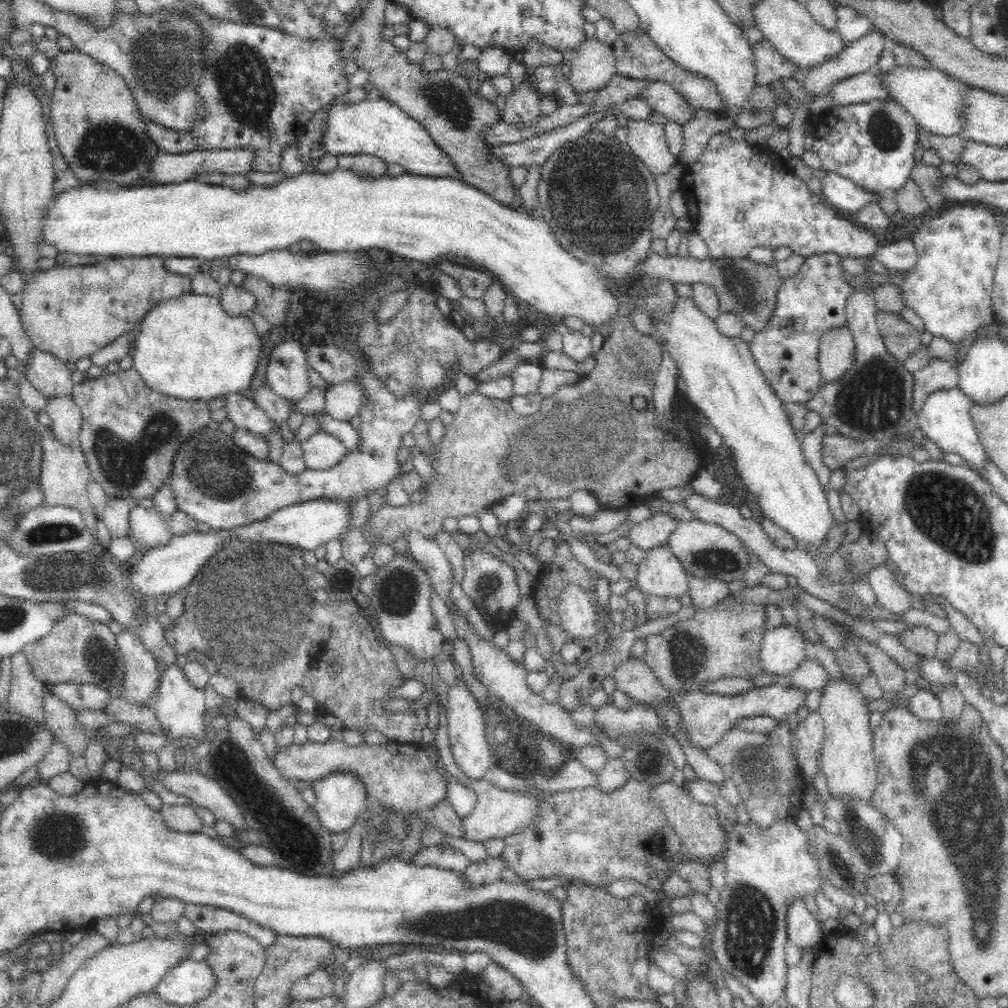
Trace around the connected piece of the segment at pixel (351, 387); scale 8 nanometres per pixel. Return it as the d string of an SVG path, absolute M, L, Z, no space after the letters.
M360 374L342 384L331 385L324 393L324 410L336 420L348 423L354 416L360 416L363 408L371 401Z

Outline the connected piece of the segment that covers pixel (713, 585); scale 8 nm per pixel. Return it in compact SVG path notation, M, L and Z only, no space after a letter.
M690 577L687 592L688 598L690 598L690 608L696 614L712 608L731 594L732 591L728 588L727 583L716 579Z

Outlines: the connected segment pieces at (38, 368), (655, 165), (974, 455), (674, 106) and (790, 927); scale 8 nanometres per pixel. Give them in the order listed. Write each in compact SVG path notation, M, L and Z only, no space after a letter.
M35 348L28 368L27 381L46 402L58 397L70 397L73 393L75 382L71 377L72 371L56 357Z
M631 121L628 127L628 142L630 151L646 165L650 175L660 176L670 170L677 159L668 150L665 140L664 126L651 124L648 121Z
M958 387L939 390L926 399L919 414L918 429L943 452L954 452L954 454L961 456L968 466L976 468L976 472L984 478L985 474L988 474L986 466L990 464L990 458L977 431L977 423L973 417L973 406L970 398L964 395Z
M644 81L644 88L636 92L636 98L646 103L650 110L659 112L669 122L680 125L693 118L693 108L682 99L670 84L664 81Z
M792 898L784 906L786 907L784 923L786 923L787 939L799 948L816 946L823 936L812 913L804 903L803 899Z

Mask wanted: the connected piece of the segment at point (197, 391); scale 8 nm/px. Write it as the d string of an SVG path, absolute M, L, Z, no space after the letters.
M190 293L178 298L172 297L170 300L159 302L152 310L147 312L145 319L143 320L140 334L138 338L131 344L130 356L133 358L133 367L141 374L143 381L156 392L174 398L180 398L182 400L195 400L204 401L209 403L214 398L224 397L234 393L241 393L250 388L250 383L254 378L254 372L256 372L256 366L258 366L258 360L262 352L262 337L256 331L252 320L248 317L232 316L225 311L219 298L209 297L206 295L197 295Z

